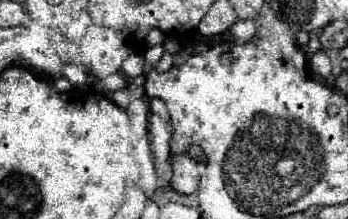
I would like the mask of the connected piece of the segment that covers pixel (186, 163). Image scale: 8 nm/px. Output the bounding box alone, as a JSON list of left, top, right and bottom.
[168,153,200,195]

